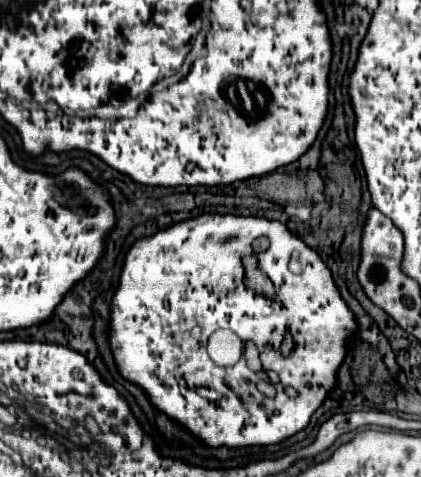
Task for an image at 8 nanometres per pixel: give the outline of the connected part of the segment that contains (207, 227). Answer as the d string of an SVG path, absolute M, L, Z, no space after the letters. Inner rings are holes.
M202 213L194 219L172 223L170 227L160 229L150 237L140 237L130 245L124 257L114 299L110 301L108 345L114 355L118 373L126 381L138 385L156 411L180 423L210 449L240 449L278 445L308 427L310 417L324 403L328 393L336 387L338 367L346 359L350 339L356 335L356 331L356 315L340 297L340 291L332 279L328 265L284 223L270 221L266 217ZM258 239L264 239L266 243L260 247L254 245ZM294 251L300 253L300 261L304 267L302 275L294 275L288 269ZM246 255L254 255L264 275L272 281L280 301L280 309L268 297L258 297L254 291L246 289L242 265L242 259ZM216 329L230 329L238 337L242 337L242 341L254 341L260 349L262 367L266 371L278 373L282 385L294 387L300 395L278 395L276 399L264 397L256 389L254 371L244 367L244 359L240 359L234 367L218 367L206 353L206 341ZM286 331L290 331L294 345L292 349L282 351L282 345L286 343ZM194 387L210 387L224 397L220 401L208 401L198 395Z

